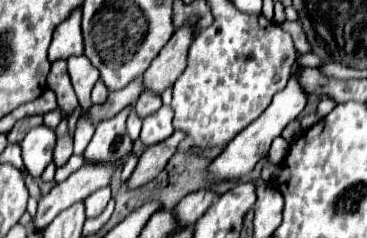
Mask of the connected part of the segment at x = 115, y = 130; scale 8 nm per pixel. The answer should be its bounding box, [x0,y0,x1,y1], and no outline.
[85,106,133,160]

